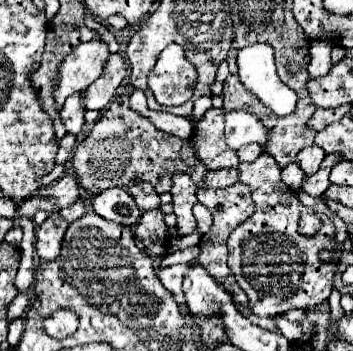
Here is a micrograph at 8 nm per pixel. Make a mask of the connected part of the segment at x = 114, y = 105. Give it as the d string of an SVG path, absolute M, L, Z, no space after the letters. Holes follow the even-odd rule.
M122 94L110 102L106 110L100 112L98 122L90 130L90 134L78 144L72 166L76 172L76 178L84 192L88 196L98 194L100 190L112 188L112 186L130 186L134 180L150 182L158 194L170 192L172 188L172 176L176 172L188 174L198 188L228 188L238 182L236 168L220 168L220 170L208 170L204 164L200 164L196 156L196 164L188 166L182 160L182 146L186 142L166 134L162 130L156 130L150 120L140 116L138 112L128 108L128 94ZM124 134L124 136L116 136Z

